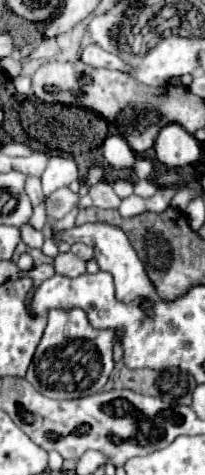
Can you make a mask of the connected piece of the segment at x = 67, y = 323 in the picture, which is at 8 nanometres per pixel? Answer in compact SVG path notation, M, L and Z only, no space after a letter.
M52 310L26 380L48 398L82 398L96 394L104 388L114 368L112 348L114 332L94 330L82 310Z

